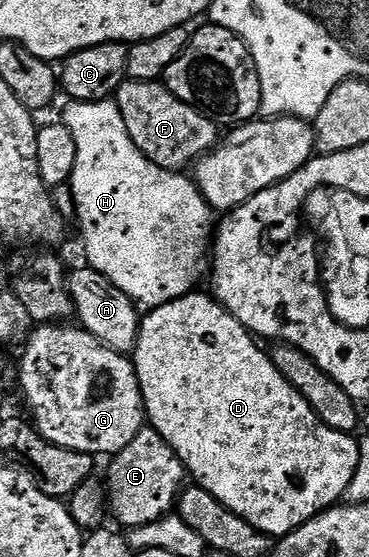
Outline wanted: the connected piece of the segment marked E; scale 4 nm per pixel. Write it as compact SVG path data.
M151 428L140 430L109 462L106 502L111 517L113 514L124 528L154 524L177 509L180 492L186 485L186 471L174 448L162 440L159 432Z

